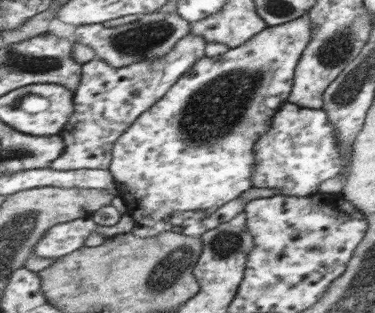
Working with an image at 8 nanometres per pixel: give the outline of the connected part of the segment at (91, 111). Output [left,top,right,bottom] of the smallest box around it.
[47,31,207,171]

